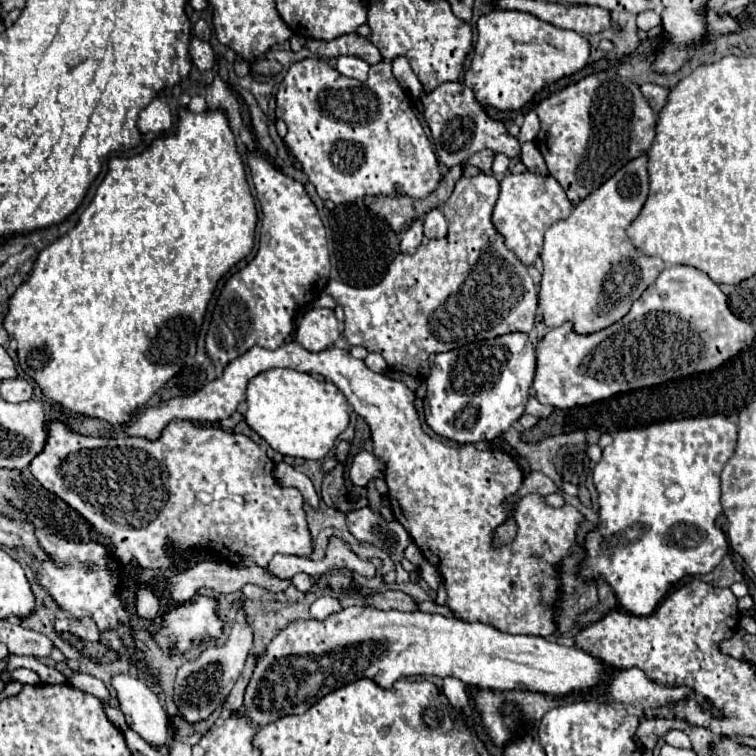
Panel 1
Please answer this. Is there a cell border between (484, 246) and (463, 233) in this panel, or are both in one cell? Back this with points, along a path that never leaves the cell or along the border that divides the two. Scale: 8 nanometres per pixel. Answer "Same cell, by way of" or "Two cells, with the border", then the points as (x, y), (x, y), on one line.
Same cell, by way of (475, 242)

